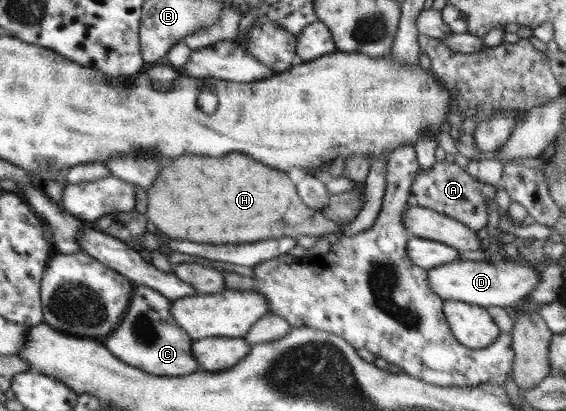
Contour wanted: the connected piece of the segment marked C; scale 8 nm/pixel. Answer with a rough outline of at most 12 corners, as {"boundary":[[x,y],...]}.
{"boundary":[[135,285],[102,341],[157,376],[199,371],[170,298]]}

